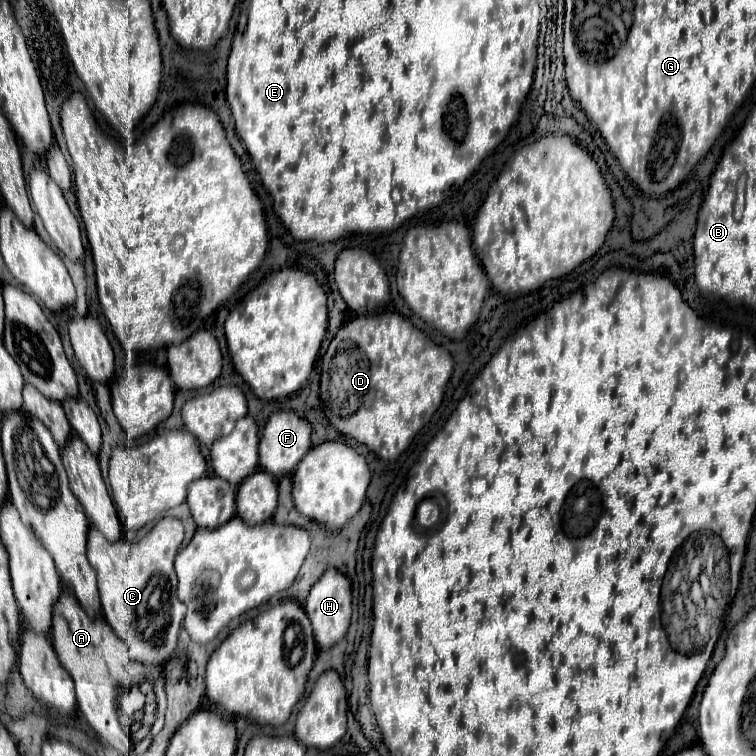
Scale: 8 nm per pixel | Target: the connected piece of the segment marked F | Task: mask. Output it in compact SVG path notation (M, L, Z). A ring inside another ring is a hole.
M280 410L270 414L264 430L262 430L262 438L260 438L260 468L266 470L272 476L280 476L280 474L288 474L296 468L296 464L300 462L300 458L310 450L310 432L312 426L306 418L300 418L294 410Z

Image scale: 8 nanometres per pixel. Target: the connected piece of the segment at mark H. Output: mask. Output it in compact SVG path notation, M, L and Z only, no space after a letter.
M328 568L322 578L312 586L308 600L306 600L306 614L314 628L314 638L318 648L330 648L336 642L340 642L348 630L350 616L352 616L352 592L350 592L350 580L338 572L336 568Z

